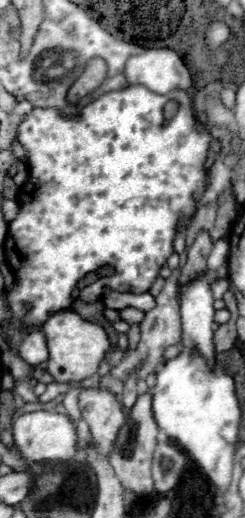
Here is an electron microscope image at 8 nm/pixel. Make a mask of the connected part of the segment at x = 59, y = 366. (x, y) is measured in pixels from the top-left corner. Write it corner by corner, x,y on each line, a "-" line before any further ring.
64,310
48,318
44,324
44,334
48,340
50,348
50,358
48,358
48,372
54,376
56,382
80,382
96,374
98,366
102,364
106,352
110,350
110,340
106,330
100,324
86,322
82,320
76,312

